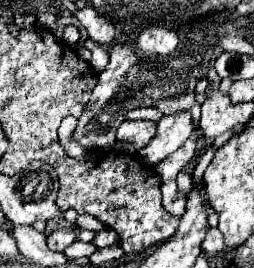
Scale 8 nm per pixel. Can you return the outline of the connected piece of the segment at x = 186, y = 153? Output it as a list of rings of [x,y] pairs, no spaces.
[[[194,129],[194,133],[188,137],[188,141],[186,141],[176,153],[172,153],[172,155],[168,155],[164,161],[160,161],[160,165],[157,165],[155,170],[162,181],[174,179],[174,177],[184,169],[184,165],[188,165],[188,161],[190,161],[190,159],[194,157],[194,153],[196,153],[198,139],[200,139],[198,129]]]

